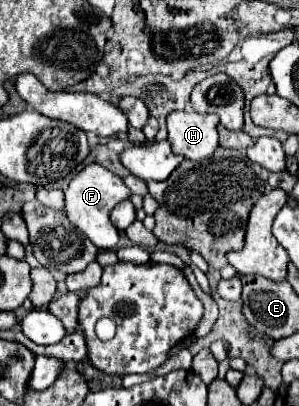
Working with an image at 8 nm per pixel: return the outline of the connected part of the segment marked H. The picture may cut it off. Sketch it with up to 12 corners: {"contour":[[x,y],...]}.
{"contour":[[174,111],[168,143],[192,161],[218,147],[218,115]]}

